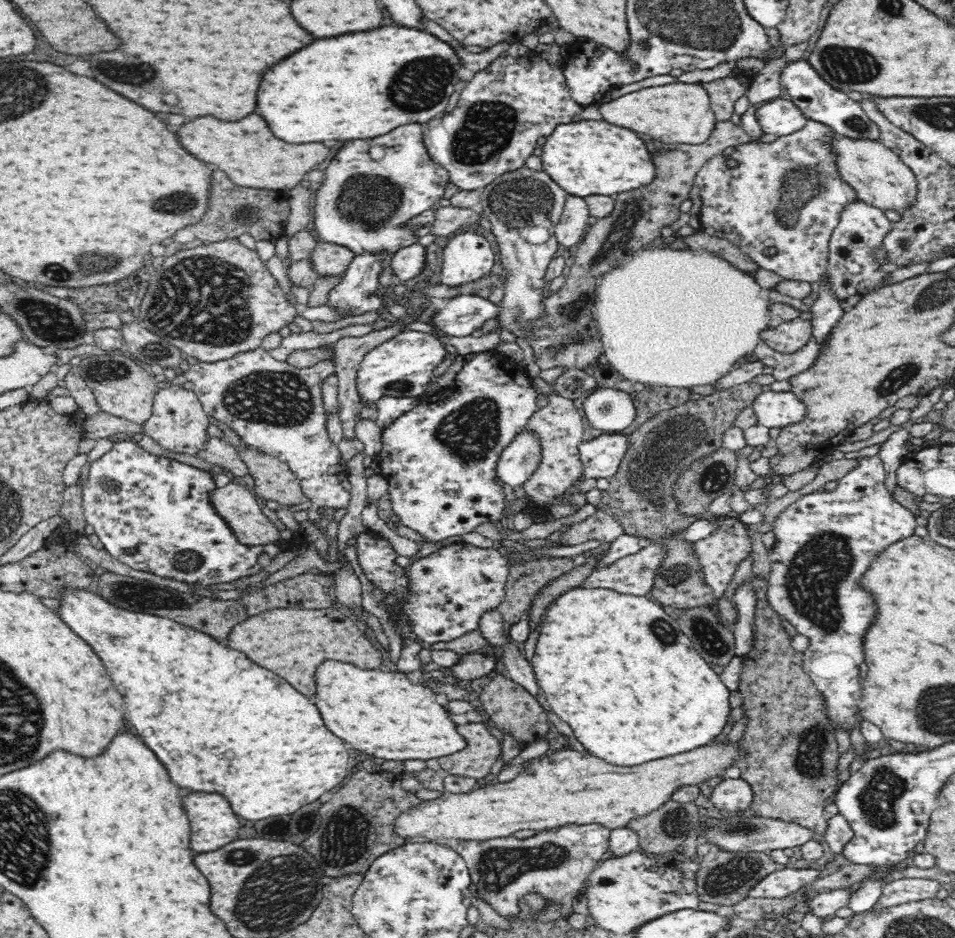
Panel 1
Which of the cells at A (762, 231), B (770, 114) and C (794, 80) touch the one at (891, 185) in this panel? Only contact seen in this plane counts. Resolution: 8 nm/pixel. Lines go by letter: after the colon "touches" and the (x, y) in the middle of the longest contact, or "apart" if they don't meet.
A: touches (839, 172)
B: apart
C: touches (859, 139)

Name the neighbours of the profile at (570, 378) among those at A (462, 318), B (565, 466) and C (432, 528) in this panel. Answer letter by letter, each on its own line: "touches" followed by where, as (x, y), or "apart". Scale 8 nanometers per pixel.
A: apart
B: touches (560, 395)
C: touches (533, 386)

